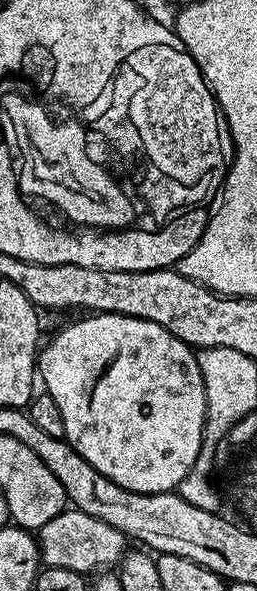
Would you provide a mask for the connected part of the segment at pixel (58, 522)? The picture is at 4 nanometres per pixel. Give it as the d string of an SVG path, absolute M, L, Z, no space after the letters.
M71 507L54 515L50 523L38 530L38 544L40 560L45 566L66 567L85 575L111 570L126 552L126 538L122 531L110 527L110 523L102 523L102 519L94 519L94 515L86 515L81 509Z

